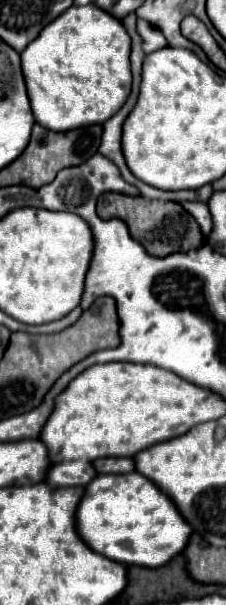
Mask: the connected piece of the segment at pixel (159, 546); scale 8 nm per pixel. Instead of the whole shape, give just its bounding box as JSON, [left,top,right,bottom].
[77,472,191,568]

